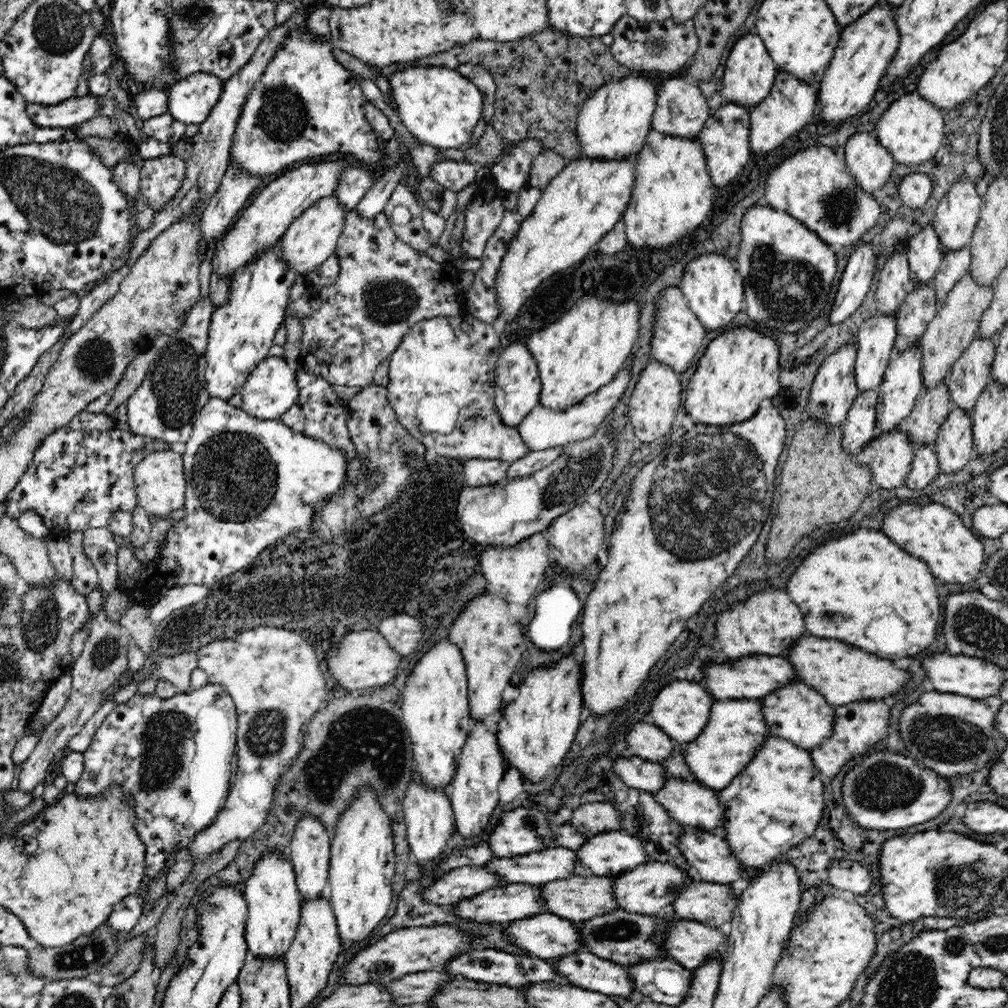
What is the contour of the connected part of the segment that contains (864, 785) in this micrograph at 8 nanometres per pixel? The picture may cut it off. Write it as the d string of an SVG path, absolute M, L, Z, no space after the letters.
M894 751L864 756L861 765L845 776L843 784L843 801L848 814L860 826L874 828L874 830L898 830L898 828L930 822L932 818L940 816L946 810L946 806L950 804L950 798L952 798L950 784L942 776L922 765L920 761Z

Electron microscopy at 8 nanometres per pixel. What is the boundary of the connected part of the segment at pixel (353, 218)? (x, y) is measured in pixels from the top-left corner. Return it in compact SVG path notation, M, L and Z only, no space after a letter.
M347 210L345 216L344 228L342 234L339 236L337 242L337 248L335 250L336 256L341 258L339 261L340 272L336 277L336 280L330 286L318 287L308 282L302 282L299 279L293 284L289 294L287 319L296 318L303 323L303 337L302 337L302 350L299 354L300 363L295 368L302 368L304 371L318 374L320 377L324 377L330 385L342 385L346 387L359 386L360 388L371 384L373 382L373 376L378 368L378 365L385 359L390 359L391 354L398 348L400 342L404 338L404 335L414 326L416 323L436 318L436 317L453 317L458 315L461 307L464 307L463 297L456 295L454 285L458 280L458 272L456 266L450 261L438 264L430 257L420 251L416 251L400 240L394 232L391 221L385 215L385 212L379 212L374 218L362 219L356 211Z

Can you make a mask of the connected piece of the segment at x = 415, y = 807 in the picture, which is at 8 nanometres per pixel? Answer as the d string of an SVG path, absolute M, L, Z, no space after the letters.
M414 780L404 798L404 822L410 846L411 860L417 867L429 868L440 860L447 842L455 832L454 813L450 805L449 789L428 789L420 781Z

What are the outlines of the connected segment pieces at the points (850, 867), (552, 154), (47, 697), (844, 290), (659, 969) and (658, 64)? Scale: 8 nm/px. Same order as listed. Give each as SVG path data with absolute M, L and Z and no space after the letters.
M832 862L828 874L833 889L848 890L855 896L868 894L874 887L870 872L858 862Z
M538 149L530 162L531 172L528 185L545 189L552 178L563 170L568 161L552 149Z
M69 672L53 682L48 692L44 694L38 710L32 714L30 721L26 724L26 734L38 735L40 738L43 730L62 712L72 692L71 684Z
M859 242L841 274L840 284L832 310L829 311L830 324L844 322L866 298L870 287L878 276L877 256L870 243Z
M670 958L626 967L636 990L656 1003L677 1007L692 988L693 971Z
M622 16L610 30L613 36L611 53L616 61L634 71L650 73L651 70L656 70L668 74L678 72L692 62L692 56L698 50L694 29L693 20L682 26L671 19L666 20L664 24L644 24L630 16Z

